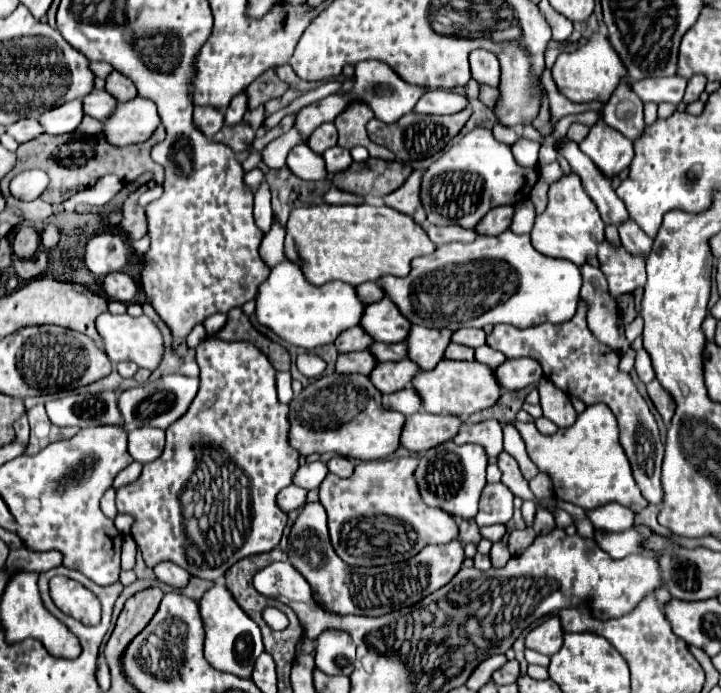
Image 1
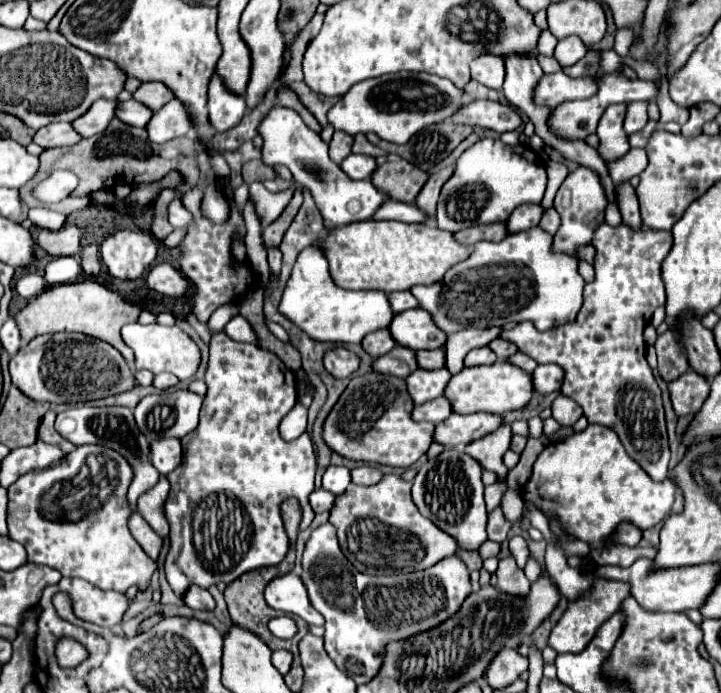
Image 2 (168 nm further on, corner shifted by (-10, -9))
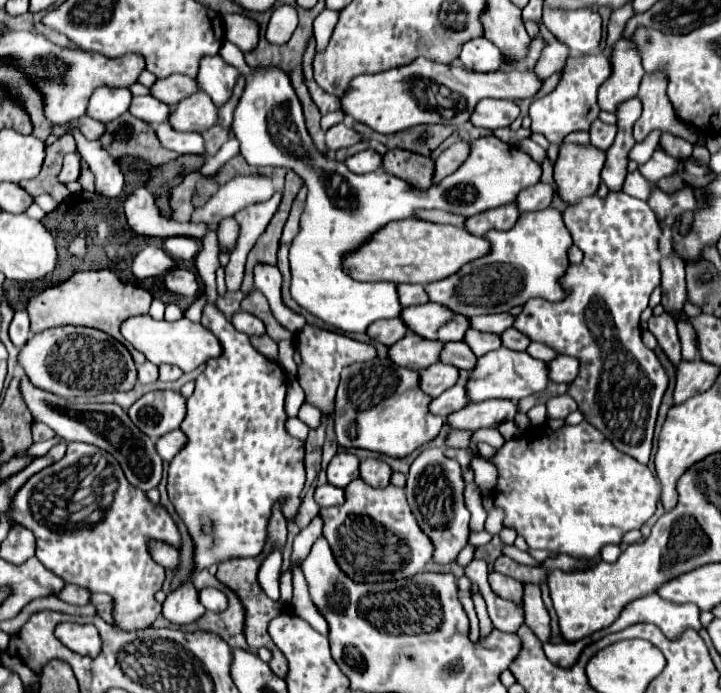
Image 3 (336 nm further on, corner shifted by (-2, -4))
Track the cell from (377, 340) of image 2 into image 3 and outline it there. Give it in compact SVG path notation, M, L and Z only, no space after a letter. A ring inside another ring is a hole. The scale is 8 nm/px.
M392 318L392 320L380 320L380 322L374 322L370 328L368 328L368 334L370 338L386 344L386 346L392 346L396 344L400 338L404 338L408 332L408 326L404 324L402 318Z

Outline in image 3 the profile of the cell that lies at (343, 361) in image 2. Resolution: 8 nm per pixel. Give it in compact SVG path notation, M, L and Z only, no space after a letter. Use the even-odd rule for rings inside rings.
M306 324L300 334L294 334L294 346L302 358L298 366L298 382L306 394L306 402L316 406L326 416L334 416L334 396L340 380L340 370L348 366L348 362L366 362L376 356L376 348L372 344L364 344L344 334L310 324Z

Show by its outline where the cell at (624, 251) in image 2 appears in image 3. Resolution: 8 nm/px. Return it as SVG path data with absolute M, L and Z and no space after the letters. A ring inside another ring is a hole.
M608 192L606 198L600 198L598 194L582 198L580 202L568 206L562 216L564 224L572 232L574 244L584 252L584 260L580 264L568 264L564 276L560 278L560 284L568 294L562 302L532 298L518 314L514 328L528 334L534 342L552 346L558 354L580 358L580 374L568 390L568 394L578 402L578 410L582 410L584 418L620 452L648 464L656 414L668 388L668 374L658 354L644 346L640 334L640 314L648 306L652 290L660 284L660 254L656 246L660 226L656 214L644 200L632 198L624 192Z

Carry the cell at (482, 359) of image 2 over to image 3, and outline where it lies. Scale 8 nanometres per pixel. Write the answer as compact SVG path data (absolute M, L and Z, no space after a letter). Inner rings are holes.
M468 330L468 334L464 336L464 342L468 342L468 346L472 346L476 356L484 356L492 350L498 350L502 346L502 340L498 334L490 334L490 332L480 332L480 330Z

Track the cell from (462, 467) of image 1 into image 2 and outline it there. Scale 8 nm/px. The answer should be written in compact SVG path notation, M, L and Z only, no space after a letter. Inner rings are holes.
M444 449L438 457L426 461L414 483L412 499L418 503L418 509L424 517L434 521L442 531L452 535L460 547L478 549L486 537L488 511L484 503L484 483L482 483L482 465L466 455L460 449Z

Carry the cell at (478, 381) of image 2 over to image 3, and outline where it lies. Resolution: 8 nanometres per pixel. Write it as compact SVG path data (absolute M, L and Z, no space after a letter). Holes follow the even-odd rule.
M500 348L494 352L488 352L486 356L478 358L476 368L472 370L470 382L466 384L468 396L472 402L482 402L482 400L490 400L490 398L508 398L518 402L520 398L530 396L528 392L540 392L548 386L550 378L548 378L548 364L542 360L532 358L528 352L518 352L518 350L510 350L510 348Z

